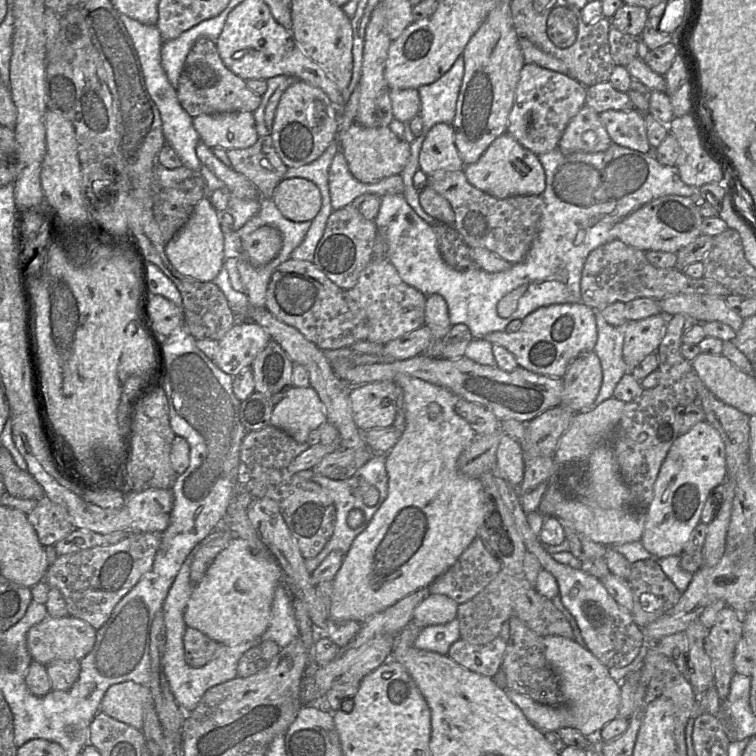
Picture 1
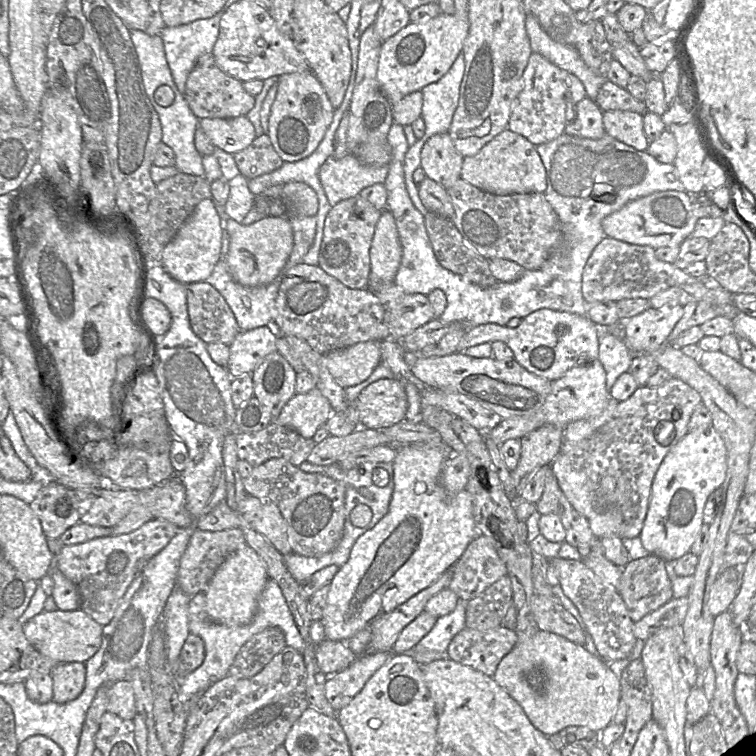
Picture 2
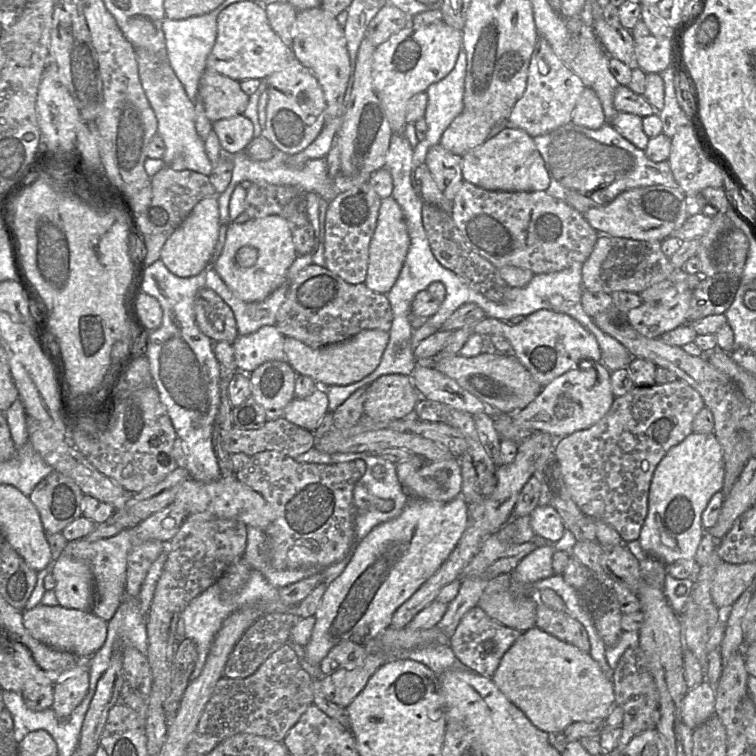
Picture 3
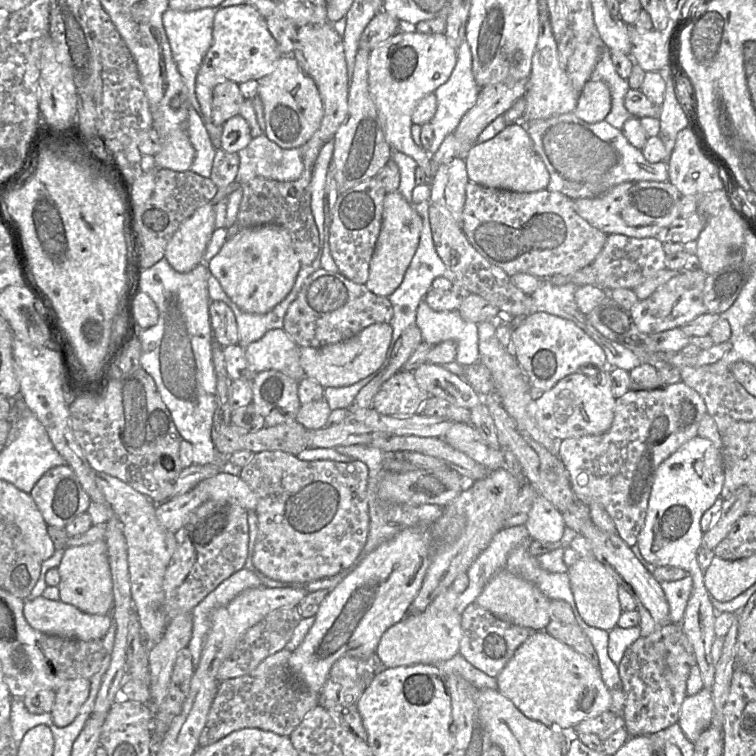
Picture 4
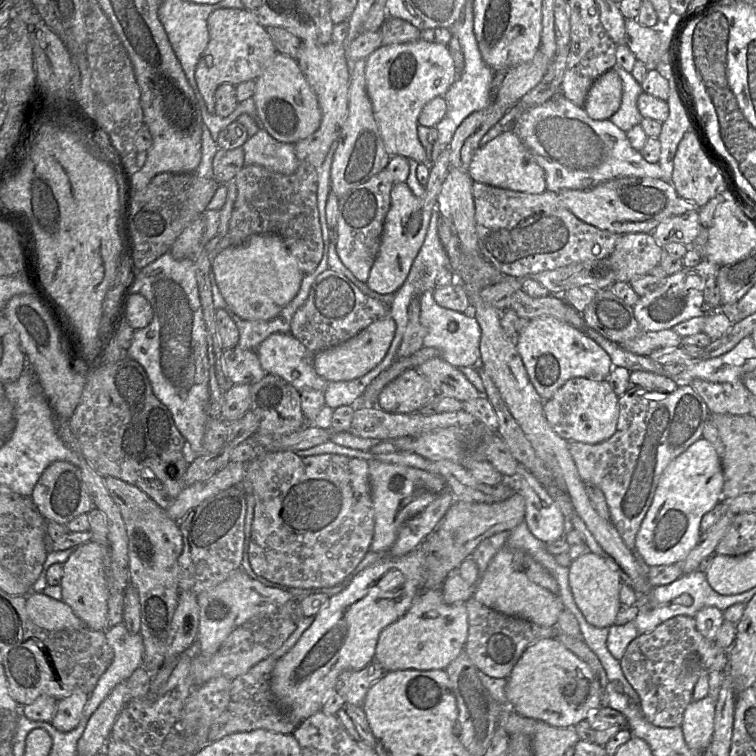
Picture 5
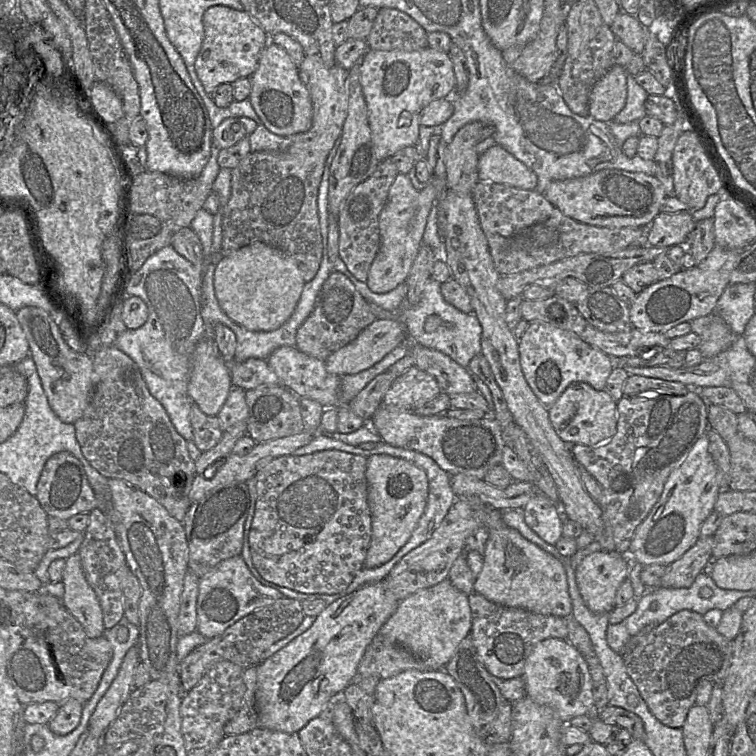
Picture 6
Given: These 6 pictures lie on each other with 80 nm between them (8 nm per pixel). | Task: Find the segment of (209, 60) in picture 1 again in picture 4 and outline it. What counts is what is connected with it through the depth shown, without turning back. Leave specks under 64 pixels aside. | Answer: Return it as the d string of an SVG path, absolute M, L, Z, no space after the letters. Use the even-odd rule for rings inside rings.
M230 80L217 84L212 92L212 122L222 126L231 117L239 115L244 101L239 84Z

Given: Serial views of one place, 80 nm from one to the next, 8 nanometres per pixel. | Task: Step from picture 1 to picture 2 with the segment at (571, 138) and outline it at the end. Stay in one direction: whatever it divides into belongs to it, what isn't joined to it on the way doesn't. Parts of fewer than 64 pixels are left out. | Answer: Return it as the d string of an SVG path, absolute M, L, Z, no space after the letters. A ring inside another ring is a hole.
M589 97L576 106L574 119L566 126L564 133L586 139L601 139L605 134L603 111Z

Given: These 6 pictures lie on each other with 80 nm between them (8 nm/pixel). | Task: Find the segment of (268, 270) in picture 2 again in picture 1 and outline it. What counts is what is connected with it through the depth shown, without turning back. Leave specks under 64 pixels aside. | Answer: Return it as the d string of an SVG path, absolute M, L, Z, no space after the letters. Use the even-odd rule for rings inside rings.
M265 225L242 237L242 248L248 261L255 267L261 267L272 261L283 245L281 232Z

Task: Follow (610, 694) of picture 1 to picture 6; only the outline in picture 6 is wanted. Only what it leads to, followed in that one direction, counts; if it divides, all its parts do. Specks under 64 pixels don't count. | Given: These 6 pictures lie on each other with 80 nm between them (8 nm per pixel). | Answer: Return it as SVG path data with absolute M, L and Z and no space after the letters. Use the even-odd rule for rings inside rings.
M549 638L539 642L528 656L522 677L526 696L538 704L551 707L565 723L578 716L594 714L590 672L585 658L567 640Z

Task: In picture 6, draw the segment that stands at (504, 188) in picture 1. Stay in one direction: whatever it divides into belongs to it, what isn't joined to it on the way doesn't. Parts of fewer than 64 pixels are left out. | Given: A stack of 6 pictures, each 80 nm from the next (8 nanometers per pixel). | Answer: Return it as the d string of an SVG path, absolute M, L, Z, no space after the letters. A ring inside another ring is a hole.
M495 144L479 155L480 181L507 184L524 190L534 190L537 175L502 146Z

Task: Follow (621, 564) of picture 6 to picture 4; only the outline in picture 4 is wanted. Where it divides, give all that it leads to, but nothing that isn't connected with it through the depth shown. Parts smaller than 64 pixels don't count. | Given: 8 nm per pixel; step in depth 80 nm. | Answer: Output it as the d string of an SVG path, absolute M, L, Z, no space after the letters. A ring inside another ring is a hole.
M593 556L578 558L567 570L576 607L590 626L610 631L617 627L622 610L618 600L619 584Z

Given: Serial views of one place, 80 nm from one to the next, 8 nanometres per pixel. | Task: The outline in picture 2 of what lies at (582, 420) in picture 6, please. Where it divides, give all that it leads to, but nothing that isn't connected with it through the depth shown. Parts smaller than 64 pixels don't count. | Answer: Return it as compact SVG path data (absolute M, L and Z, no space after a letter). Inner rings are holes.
M580 358L561 378L552 382L552 388L543 405L534 413L504 419L498 426L485 431L485 437L497 445L508 439L520 440L529 432L544 426L555 425L565 428L571 422L599 415L611 399L606 388L606 372L598 359Z

